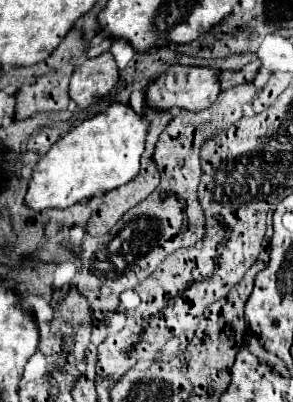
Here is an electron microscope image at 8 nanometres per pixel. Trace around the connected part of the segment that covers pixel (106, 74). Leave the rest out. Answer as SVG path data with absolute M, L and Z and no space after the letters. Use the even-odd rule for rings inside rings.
M102 53L96 59L78 65L70 79L70 99L86 109L96 99L108 95L118 83L118 65L112 53Z

